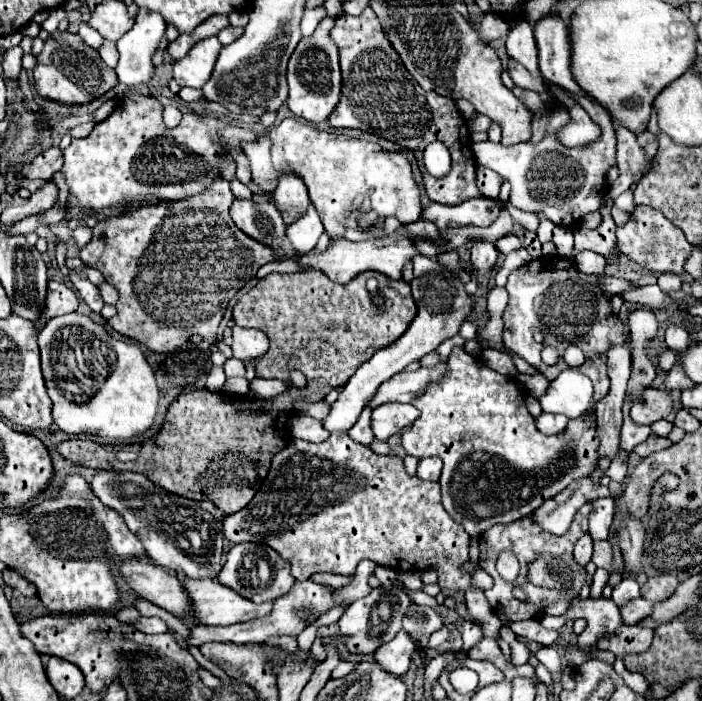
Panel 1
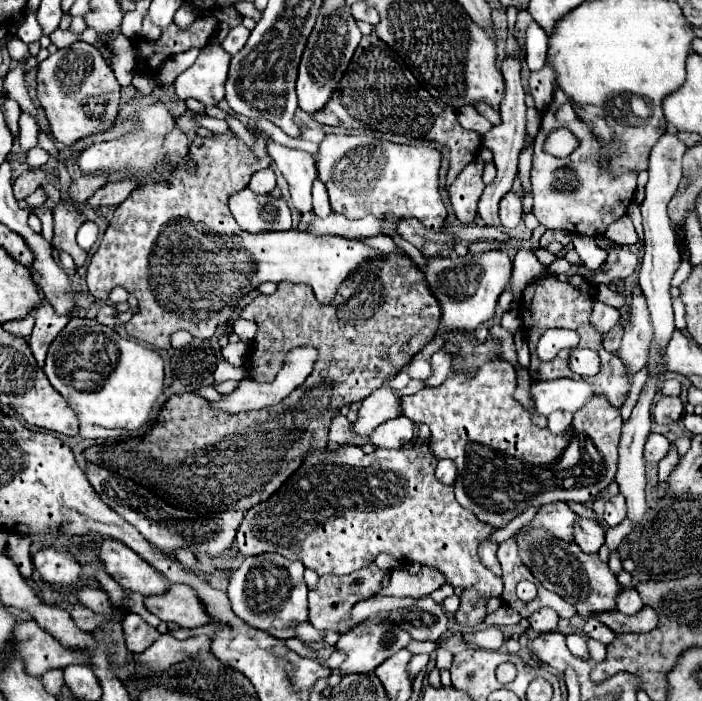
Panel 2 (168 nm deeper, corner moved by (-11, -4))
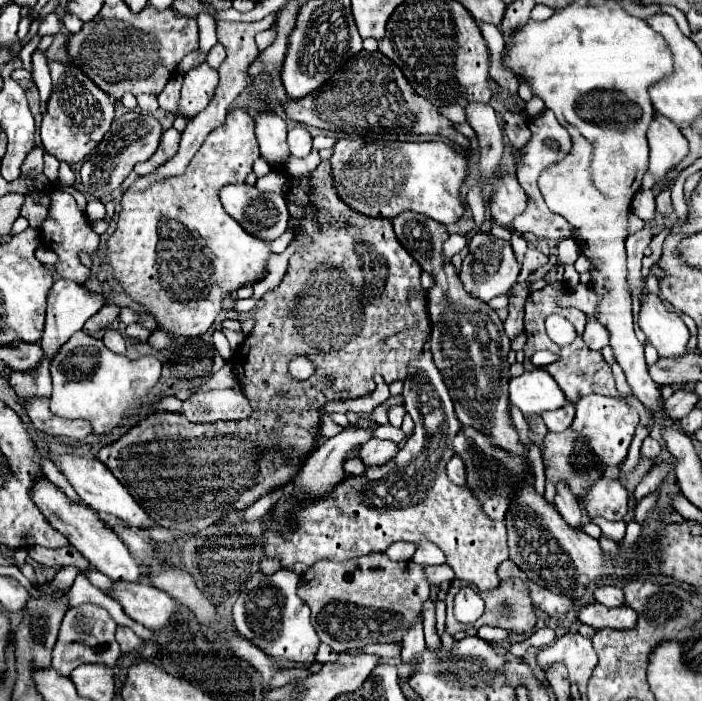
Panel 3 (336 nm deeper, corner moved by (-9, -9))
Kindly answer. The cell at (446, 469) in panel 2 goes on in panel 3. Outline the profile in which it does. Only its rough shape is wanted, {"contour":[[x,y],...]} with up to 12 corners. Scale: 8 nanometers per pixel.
{"contour":[[459,457],[447,463],[447,477],[455,485],[465,485],[465,467]]}

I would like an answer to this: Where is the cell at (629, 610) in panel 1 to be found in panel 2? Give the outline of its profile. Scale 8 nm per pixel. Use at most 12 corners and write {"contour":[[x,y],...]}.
{"contour":[[623,588],[615,598],[619,612],[631,616],[643,608],[633,588]]}

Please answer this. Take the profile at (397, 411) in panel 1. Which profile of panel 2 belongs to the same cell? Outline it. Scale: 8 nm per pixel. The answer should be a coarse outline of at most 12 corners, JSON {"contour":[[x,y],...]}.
{"contour":[[399,416],[375,428],[369,444],[401,448],[411,444],[415,424]]}

